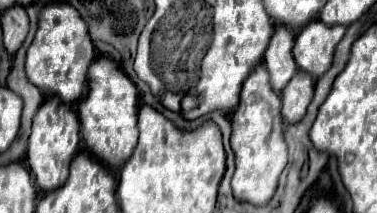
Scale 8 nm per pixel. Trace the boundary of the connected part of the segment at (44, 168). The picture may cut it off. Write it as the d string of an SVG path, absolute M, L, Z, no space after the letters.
M58 96L46 98L42 108L36 112L32 120L32 134L28 140L28 158L26 158L40 190L50 192L50 188L58 188L58 184L66 180L68 166L70 160L76 156L78 144L80 144L80 120L76 112L68 104L64 104Z

